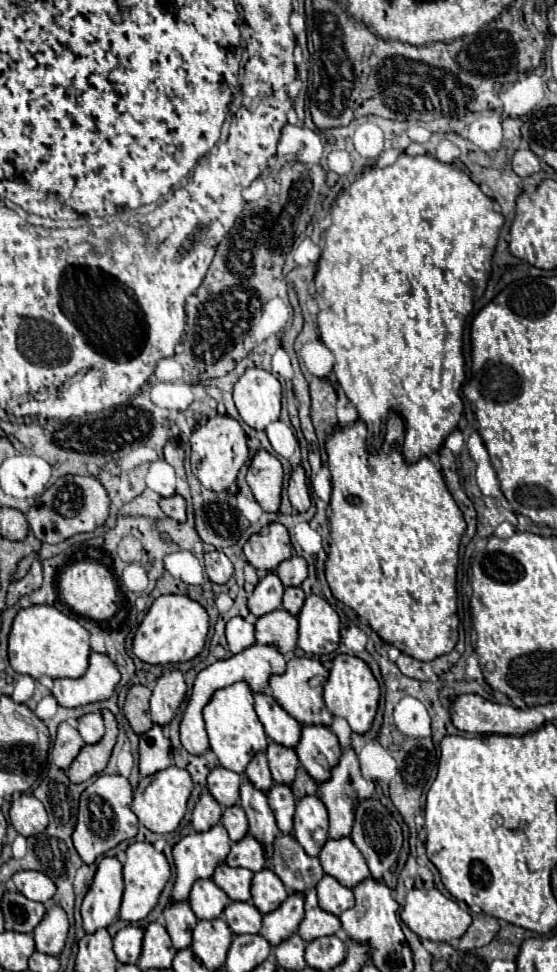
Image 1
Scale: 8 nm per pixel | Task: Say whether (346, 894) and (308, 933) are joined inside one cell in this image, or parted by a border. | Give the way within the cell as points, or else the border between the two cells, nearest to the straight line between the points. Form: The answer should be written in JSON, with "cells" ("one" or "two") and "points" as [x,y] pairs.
{"cells":"two","points":[[315,888],[321,909],[324,909],[329,913],[333,913],[333,915],[340,916]]}

